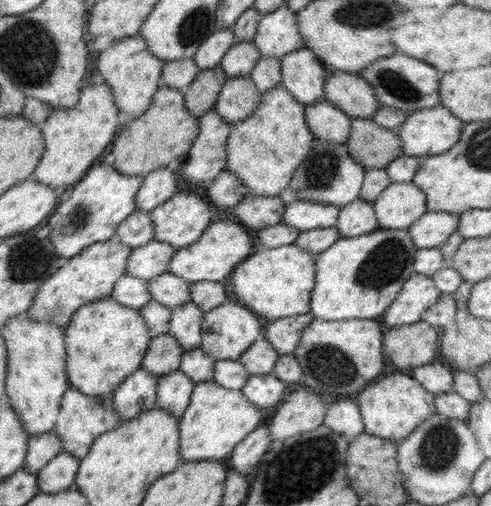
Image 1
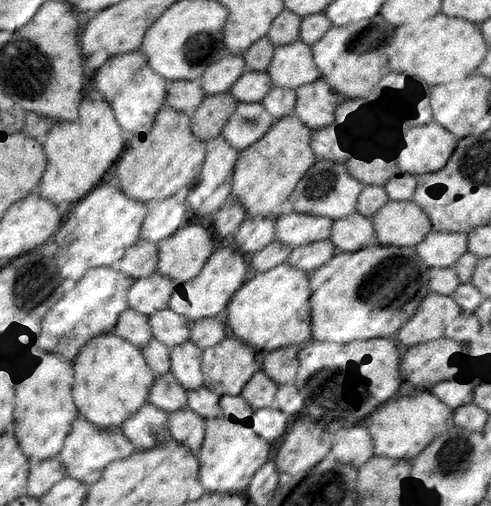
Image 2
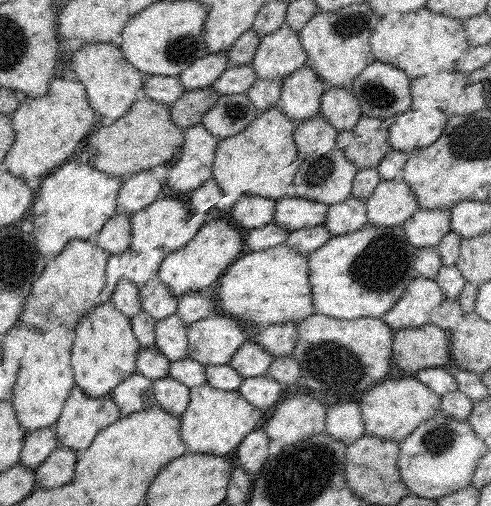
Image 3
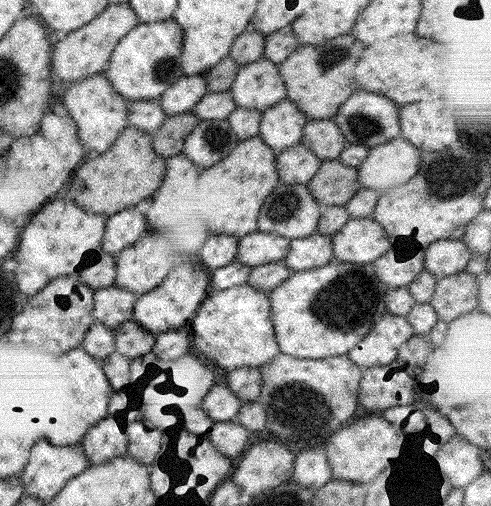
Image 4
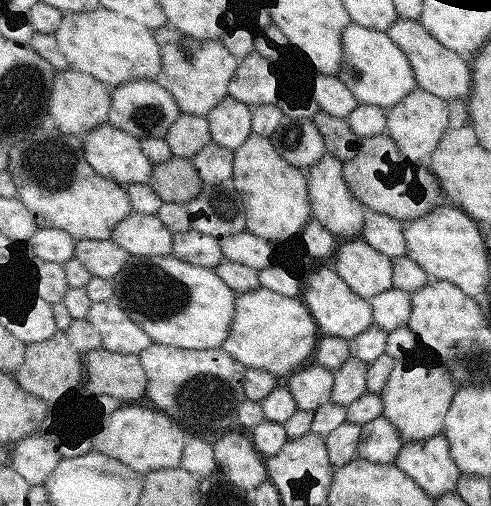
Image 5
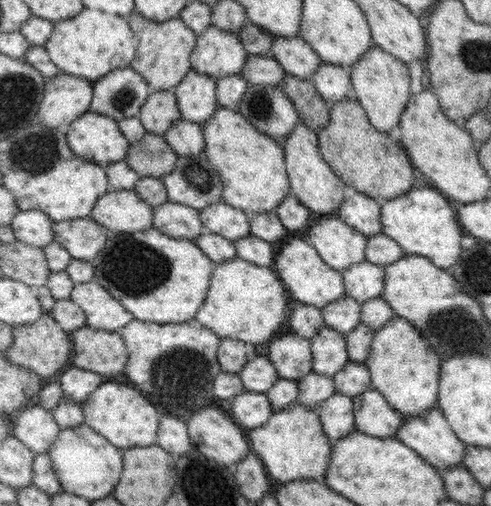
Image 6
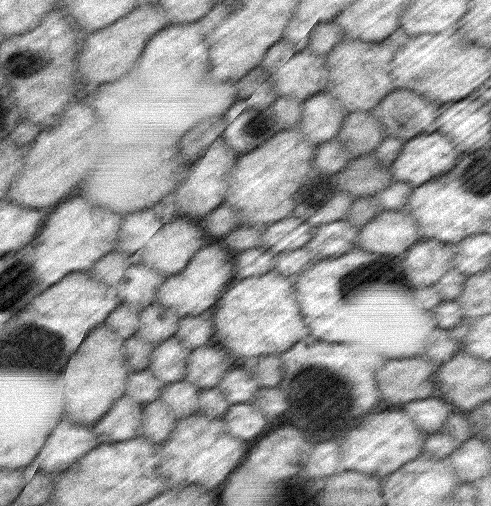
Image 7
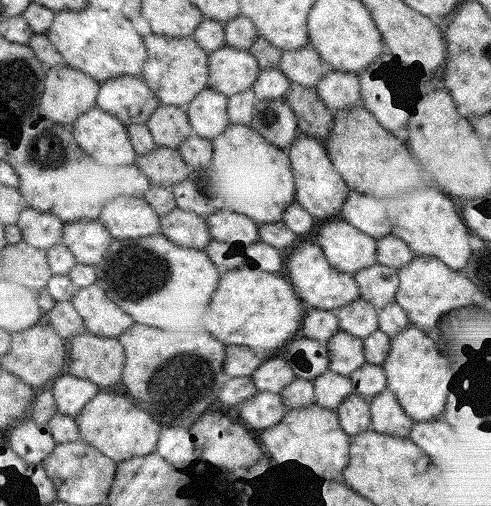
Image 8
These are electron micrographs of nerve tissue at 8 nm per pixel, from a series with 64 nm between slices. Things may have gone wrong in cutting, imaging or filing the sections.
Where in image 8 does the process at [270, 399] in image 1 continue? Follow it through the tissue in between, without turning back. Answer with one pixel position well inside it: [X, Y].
[265, 409]

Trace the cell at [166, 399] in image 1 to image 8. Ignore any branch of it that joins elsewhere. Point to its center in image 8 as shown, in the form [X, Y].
[354, 415]

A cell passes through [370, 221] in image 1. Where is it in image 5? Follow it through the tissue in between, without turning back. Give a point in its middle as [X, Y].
[197, 249]

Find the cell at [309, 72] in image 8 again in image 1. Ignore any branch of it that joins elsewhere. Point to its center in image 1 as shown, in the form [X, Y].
[214, 48]

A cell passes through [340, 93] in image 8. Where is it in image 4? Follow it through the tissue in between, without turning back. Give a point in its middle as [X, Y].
[147, 115]

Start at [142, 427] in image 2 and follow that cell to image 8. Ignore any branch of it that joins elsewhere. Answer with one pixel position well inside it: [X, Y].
[387, 417]

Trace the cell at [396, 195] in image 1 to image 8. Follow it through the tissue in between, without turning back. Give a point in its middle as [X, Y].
[126, 217]

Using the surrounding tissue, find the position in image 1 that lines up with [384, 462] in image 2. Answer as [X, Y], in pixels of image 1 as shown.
[367, 441]

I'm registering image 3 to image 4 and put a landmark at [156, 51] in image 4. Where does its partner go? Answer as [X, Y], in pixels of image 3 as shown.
[168, 33]

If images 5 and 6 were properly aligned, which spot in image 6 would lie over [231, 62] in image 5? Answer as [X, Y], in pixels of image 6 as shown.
[187, 34]

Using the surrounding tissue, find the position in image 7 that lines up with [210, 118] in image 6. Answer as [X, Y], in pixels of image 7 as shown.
[311, 135]

